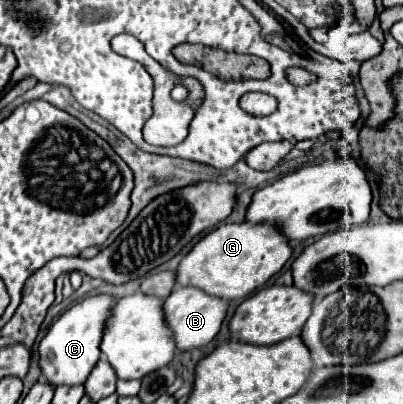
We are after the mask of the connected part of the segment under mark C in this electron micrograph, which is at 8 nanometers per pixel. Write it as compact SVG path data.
M107 294L99 296L89 296L81 300L79 304L71 306L65 314L61 314L45 334L45 338L39 342L39 368L41 368L41 378L45 378L47 384L57 388L59 384L65 386L79 386L87 380L89 372L101 358L99 352L99 342L103 336L105 320L109 318L113 298Z

